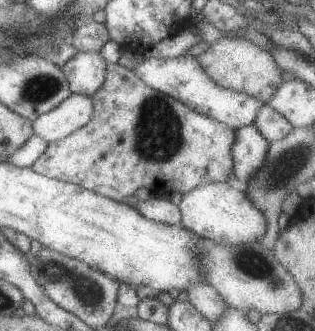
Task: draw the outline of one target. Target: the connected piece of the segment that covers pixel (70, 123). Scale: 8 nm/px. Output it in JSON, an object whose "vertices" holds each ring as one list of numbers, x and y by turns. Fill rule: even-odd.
{"vertices":[[70,94,61,104,39,116,32,124,35,136,46,143,67,138,91,119,89,95]]}

